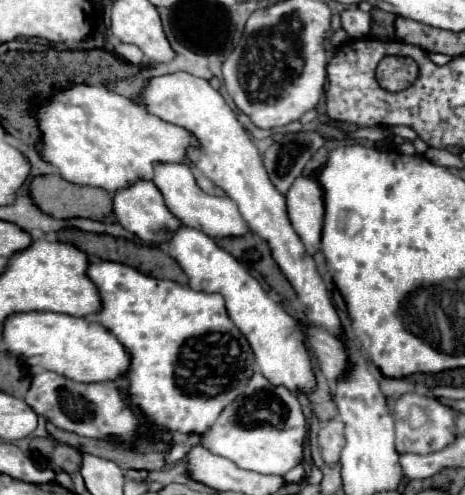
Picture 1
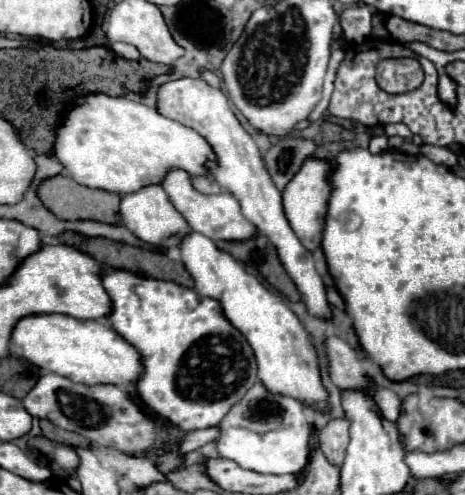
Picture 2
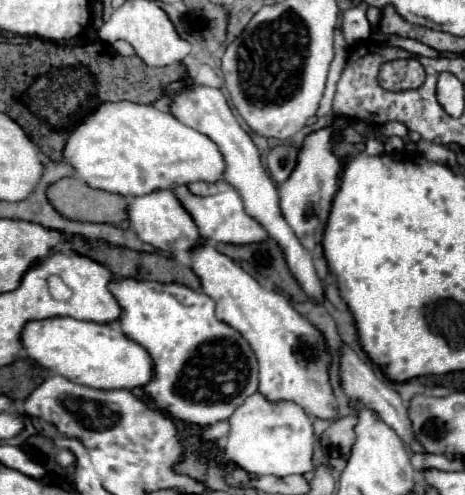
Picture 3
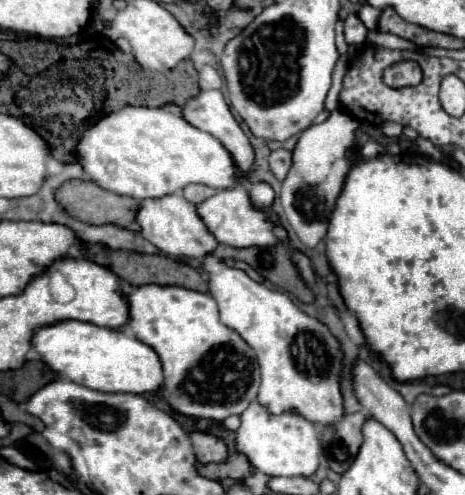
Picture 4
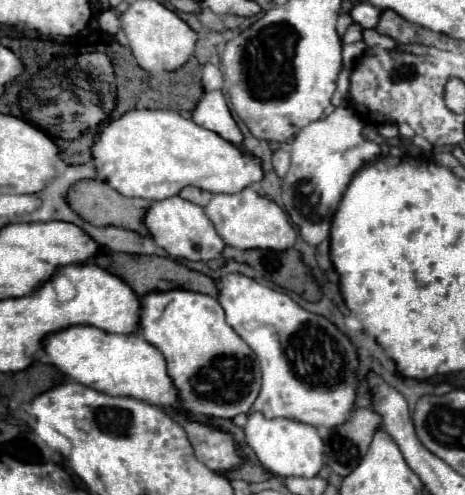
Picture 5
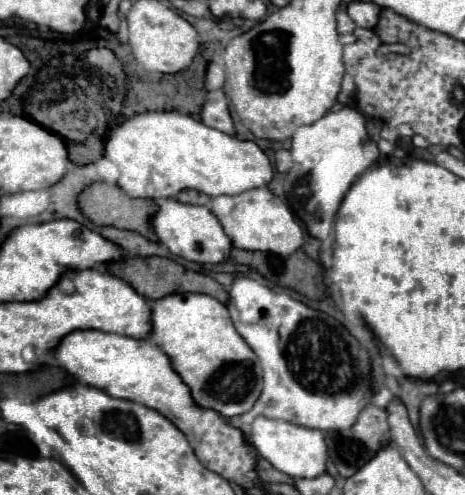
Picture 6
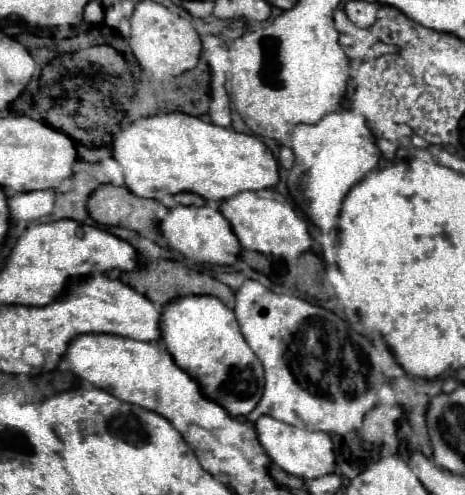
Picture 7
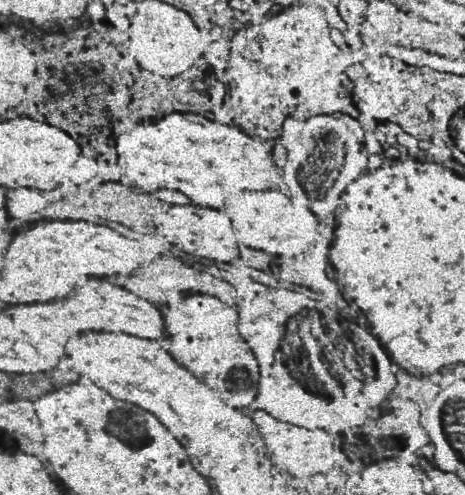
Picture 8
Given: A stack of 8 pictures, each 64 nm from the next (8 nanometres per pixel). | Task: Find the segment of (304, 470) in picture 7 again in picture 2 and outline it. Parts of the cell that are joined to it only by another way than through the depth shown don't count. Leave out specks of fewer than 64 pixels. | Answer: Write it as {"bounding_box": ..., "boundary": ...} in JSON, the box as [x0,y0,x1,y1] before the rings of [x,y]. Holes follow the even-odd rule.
{"bounding_box":[216,380,312,476],"boundary":[[[256,380],[256,384],[244,394],[240,402],[236,402],[224,420],[218,424],[220,436],[216,440],[216,452],[222,458],[234,460],[238,466],[246,470],[254,470],[268,476],[301,476],[302,470],[308,464],[310,456],[310,434],[312,426],[304,414],[304,408],[298,400],[290,396],[272,394]],[[266,414],[266,416],[252,416]]]}

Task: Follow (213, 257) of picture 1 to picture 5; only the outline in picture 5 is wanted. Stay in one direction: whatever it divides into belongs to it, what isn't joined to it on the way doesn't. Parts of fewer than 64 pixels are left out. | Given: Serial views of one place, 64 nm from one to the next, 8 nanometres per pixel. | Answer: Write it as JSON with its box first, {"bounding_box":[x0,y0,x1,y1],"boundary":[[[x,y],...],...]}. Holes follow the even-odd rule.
{"bounding_box":[218,274,356,428],"boundary":[[[224,274],[218,282],[218,302],[224,308],[226,322],[254,350],[262,368],[262,390],[252,406],[252,412],[262,412],[268,418],[292,418],[310,426],[334,428],[348,420],[354,410],[354,368],[356,348],[330,320],[312,314],[298,306],[290,296],[276,292],[244,274]]]}

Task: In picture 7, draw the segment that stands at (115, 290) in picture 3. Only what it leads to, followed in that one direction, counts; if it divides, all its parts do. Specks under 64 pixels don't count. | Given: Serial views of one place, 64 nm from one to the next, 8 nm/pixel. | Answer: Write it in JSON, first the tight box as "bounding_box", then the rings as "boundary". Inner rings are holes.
{"bounding_box":[160,296,258,416],"boundary":[[[180,296],[162,306],[160,328],[160,342],[170,352],[176,366],[196,378],[204,398],[220,404],[232,416],[248,414],[258,394],[258,380],[254,374],[256,354],[242,340],[236,316],[230,308],[216,296]],[[242,402],[248,404],[242,406]]]}

